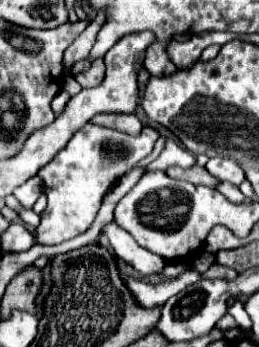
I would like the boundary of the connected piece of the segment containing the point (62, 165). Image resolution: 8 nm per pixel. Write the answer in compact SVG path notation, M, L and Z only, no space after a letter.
M86 122L70 138L70 142L56 154L56 158L38 172L38 176L44 182L44 194L48 196L48 206L40 214L42 222L34 234L36 242L60 244L86 232L94 222L106 192L114 186L118 178L130 172L142 158L146 158L152 152L156 140L158 132L150 126L142 128L138 136L130 136L126 132Z

